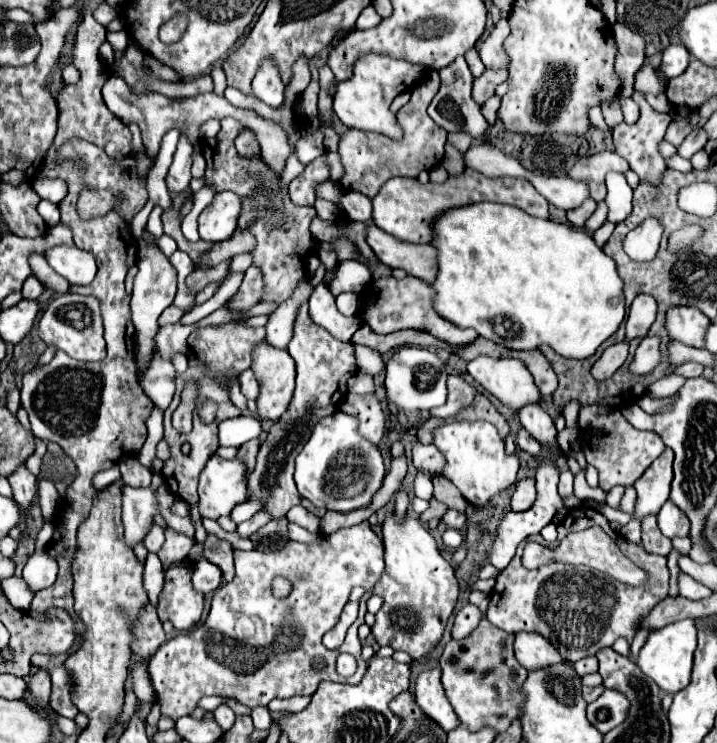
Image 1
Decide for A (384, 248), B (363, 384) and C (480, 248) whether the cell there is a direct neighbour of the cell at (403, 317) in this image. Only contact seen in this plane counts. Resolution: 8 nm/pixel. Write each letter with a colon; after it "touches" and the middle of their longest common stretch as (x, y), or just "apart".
A: touches (419, 279)
B: apart
C: touches (449, 319)

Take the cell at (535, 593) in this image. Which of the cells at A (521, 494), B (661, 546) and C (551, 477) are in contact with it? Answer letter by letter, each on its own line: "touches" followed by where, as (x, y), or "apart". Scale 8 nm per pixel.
A: apart
B: touches (652, 551)
C: touches (517, 547)

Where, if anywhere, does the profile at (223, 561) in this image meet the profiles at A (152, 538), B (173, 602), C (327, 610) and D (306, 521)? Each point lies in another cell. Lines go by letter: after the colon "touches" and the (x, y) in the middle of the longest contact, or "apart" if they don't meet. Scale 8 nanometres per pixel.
A: apart
B: apart
C: touches (233, 568)
D: apart

